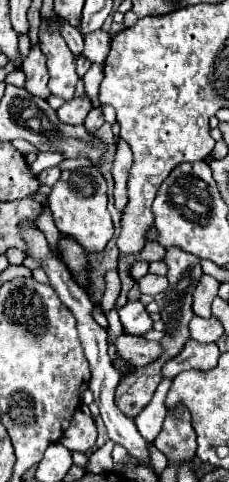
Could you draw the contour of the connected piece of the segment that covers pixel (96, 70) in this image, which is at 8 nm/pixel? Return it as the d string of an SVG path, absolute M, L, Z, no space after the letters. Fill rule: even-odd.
M92 65L92 69L88 69L88 73L84 75L84 83L86 83L88 91L98 89L98 83L102 81L102 71L104 71L102 65Z

